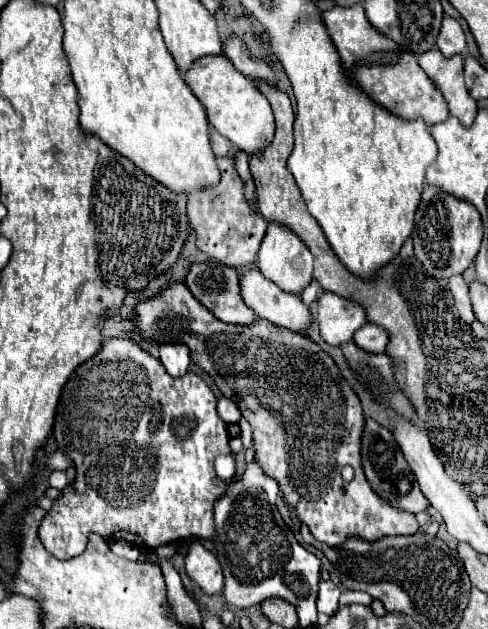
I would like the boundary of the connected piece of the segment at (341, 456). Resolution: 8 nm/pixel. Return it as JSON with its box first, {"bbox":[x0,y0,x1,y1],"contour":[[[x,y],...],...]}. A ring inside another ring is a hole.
{"bbox":[134,281,418,547],"contour":[[[172,281],[170,287],[154,299],[138,303],[134,321],[136,331],[140,331],[144,339],[156,343],[182,341],[184,345],[188,345],[192,361],[214,379],[218,389],[228,399],[234,397],[242,415],[252,425],[256,461],[268,475],[272,475],[280,483],[284,499],[294,507],[298,519],[310,527],[310,533],[316,541],[338,547],[348,537],[378,541],[382,537],[414,535],[418,531],[418,521],[414,515],[394,509],[370,489],[370,483],[362,473],[360,459],[362,425],[366,419],[360,407],[360,399],[344,381],[330,355],[324,353],[314,341],[290,329],[272,325],[264,319],[258,319],[250,327],[218,321],[204,305],[194,299],[190,289],[178,281]],[[344,465],[350,465],[354,469],[354,479],[350,481],[350,485],[346,485],[346,493],[342,493],[342,485],[334,485],[334,471],[342,471]]]}

